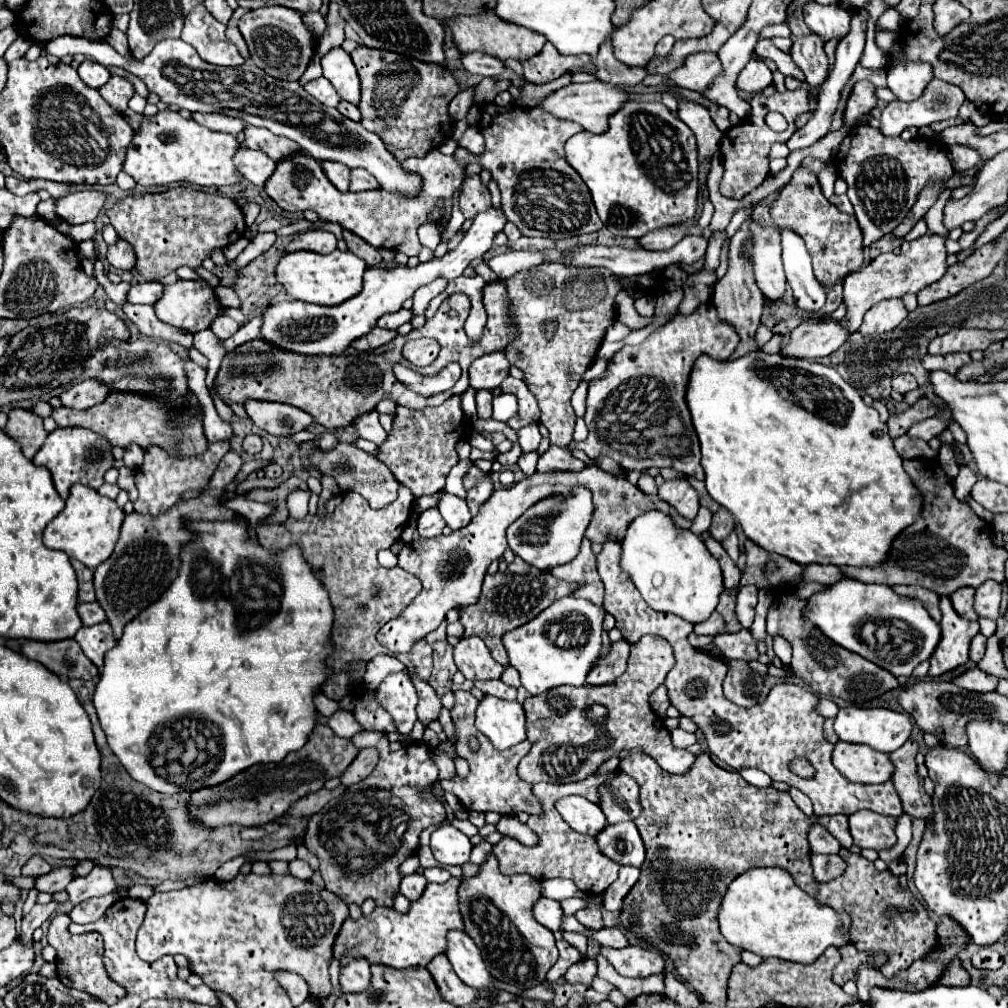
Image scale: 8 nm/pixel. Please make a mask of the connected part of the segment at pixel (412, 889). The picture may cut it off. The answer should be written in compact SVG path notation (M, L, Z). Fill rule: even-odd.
M410 874L410 876L404 876L402 878L400 892L412 902L412 900L418 900L422 896L426 884L428 884L428 880L422 874Z

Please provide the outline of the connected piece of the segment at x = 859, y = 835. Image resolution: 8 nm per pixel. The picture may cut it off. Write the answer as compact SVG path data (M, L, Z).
M860 810L850 816L850 834L854 844L860 848L874 848L880 852L882 848L892 848L896 844L896 818L876 816L876 812Z

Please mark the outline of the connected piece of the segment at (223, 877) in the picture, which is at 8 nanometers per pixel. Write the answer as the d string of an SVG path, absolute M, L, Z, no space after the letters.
M243 856L236 857L220 866L214 874L214 877L224 882L231 881L239 874L240 868L244 863L254 863L255 861L257 859L247 859Z

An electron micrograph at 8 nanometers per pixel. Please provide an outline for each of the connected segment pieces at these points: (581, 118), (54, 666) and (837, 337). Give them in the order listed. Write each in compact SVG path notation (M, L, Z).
M598 80L588 82L588 84L568 84L568 86L560 88L558 92L550 94L548 98L544 98L540 108L544 108L546 112L552 112L554 116L578 122L584 126L584 130L588 130L592 134L602 134L608 130L608 118L622 108L622 104L628 100L628 94L630 92L626 92L620 86L604 84Z
M24 640L22 654L30 660L44 664L56 676L92 680L98 676L98 668L84 656L82 648L76 640L60 640L60 642L36 642Z
M840 322L832 324L798 324L786 344L780 348L780 354L786 358L798 358L798 360L816 360L830 356L834 350L838 350L848 336L844 336L844 328L840 328Z

